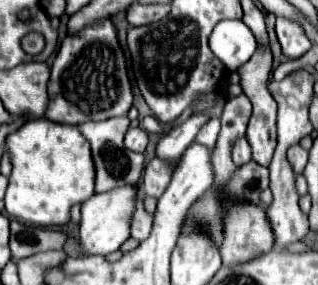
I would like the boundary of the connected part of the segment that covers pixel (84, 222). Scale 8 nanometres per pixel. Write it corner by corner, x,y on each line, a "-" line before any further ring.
138,186
114,188
112,192
94,194
90,200
82,202
82,220
80,220
80,250
86,256
108,256
118,250
130,238
130,218
136,208

